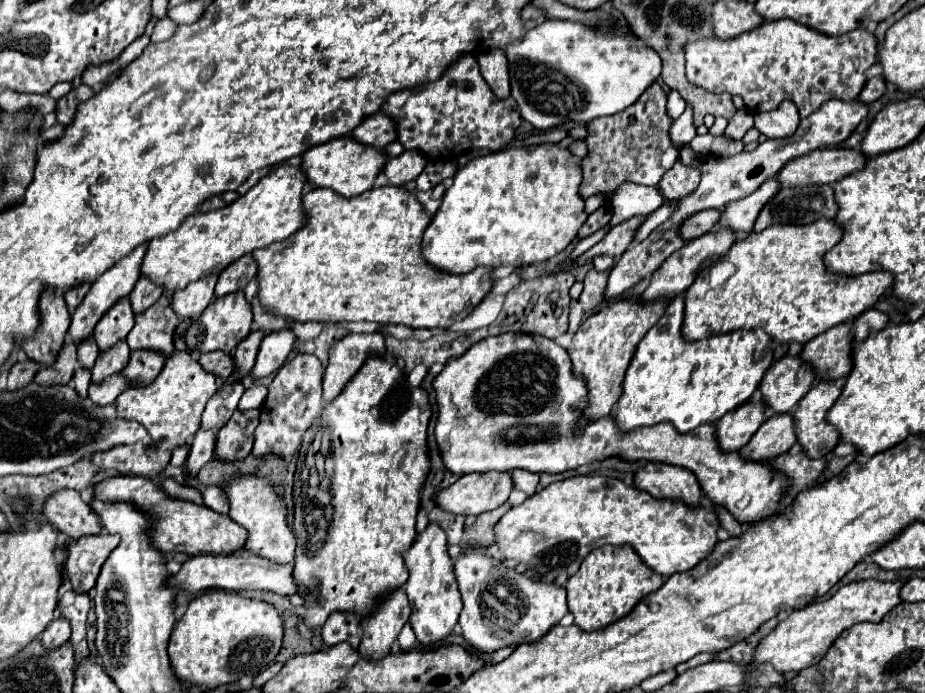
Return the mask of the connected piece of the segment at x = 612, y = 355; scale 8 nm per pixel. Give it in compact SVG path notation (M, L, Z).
M622 298L604 306L600 312L592 314L580 324L578 332L572 338L572 346L568 350L572 358L574 374L584 378L588 384L590 406L584 410L584 418L580 424L612 414L612 408L618 402L618 396L622 394L622 380L634 356L634 350L642 340L642 336L656 324L656 320L660 320L666 306L668 300L638 304L638 298Z

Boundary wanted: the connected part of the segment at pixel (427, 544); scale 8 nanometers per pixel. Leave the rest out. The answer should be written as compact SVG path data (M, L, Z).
M434 522L428 524L426 530L420 532L414 538L412 546L404 552L404 562L410 570L410 578L406 582L406 594L412 604L410 624L416 632L416 638L424 646L440 642L448 634L452 634L462 610L462 600L460 600L454 570L452 570L452 560L448 556L444 530Z

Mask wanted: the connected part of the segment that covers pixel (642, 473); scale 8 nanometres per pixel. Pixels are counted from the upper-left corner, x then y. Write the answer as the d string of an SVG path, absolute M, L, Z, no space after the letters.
M646 462L634 472L634 486L654 498L680 498L688 506L698 506L702 490L696 476L682 468L662 462Z

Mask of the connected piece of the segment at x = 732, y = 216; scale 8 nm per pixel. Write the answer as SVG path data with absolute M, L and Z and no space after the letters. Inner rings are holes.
M770 178L766 180L754 194L730 202L728 206L722 208L722 220L720 226L730 226L738 236L748 236L750 230L754 228L754 222L758 218L758 212L762 210L762 204L766 204L766 200L770 200L770 196L776 196L780 188L778 178Z

